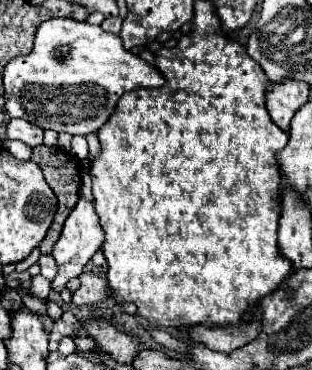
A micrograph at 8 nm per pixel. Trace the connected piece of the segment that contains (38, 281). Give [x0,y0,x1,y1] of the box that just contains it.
[29,274,51,298]

